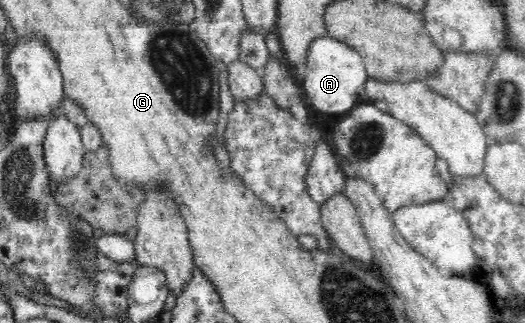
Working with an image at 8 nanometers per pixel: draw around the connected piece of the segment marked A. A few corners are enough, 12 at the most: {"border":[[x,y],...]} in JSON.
{"border":[[328,35],[302,72],[314,109],[350,111],[370,78],[362,56]]}

